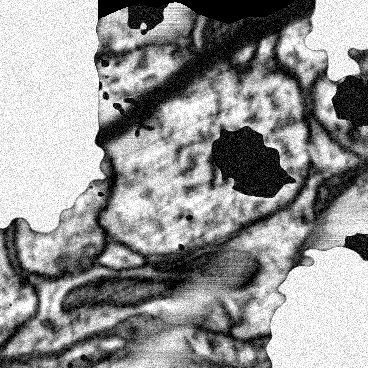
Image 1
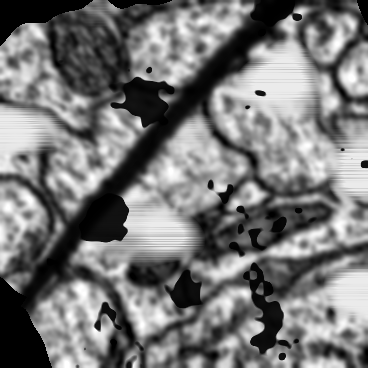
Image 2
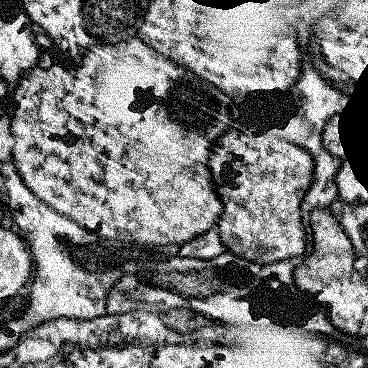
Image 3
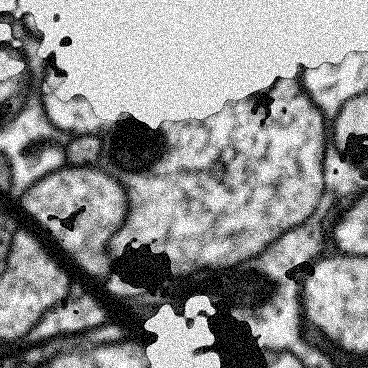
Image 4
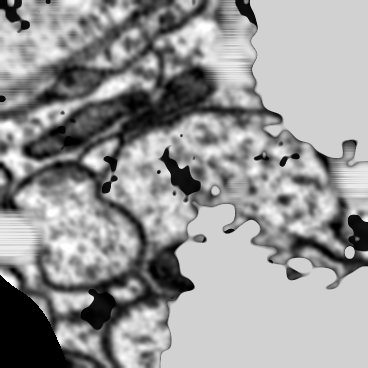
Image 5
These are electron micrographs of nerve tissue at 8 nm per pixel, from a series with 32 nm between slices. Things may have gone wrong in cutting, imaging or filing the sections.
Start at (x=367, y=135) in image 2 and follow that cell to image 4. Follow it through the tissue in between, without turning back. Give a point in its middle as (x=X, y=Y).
(x=34, y=281)

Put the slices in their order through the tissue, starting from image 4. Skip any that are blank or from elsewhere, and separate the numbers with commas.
4, 2, 5, 1, 3

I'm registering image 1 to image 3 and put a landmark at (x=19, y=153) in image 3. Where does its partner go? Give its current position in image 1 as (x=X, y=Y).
(x=300, y=160)

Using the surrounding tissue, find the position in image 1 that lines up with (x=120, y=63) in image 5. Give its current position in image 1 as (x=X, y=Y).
(x=193, y=329)

